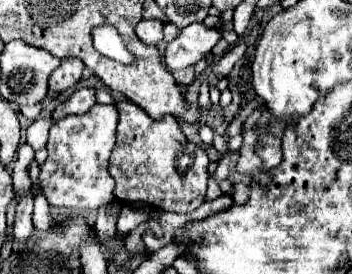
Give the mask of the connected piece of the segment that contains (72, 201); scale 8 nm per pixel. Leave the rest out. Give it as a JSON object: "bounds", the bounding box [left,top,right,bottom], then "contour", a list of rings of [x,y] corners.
{"bounds":[40,105,116,211],"contour":[[[94,105],[92,111],[84,115],[66,115],[64,119],[56,121],[50,129],[48,137],[48,159],[40,167],[40,185],[42,193],[54,207],[68,207],[68,209],[86,209],[96,211],[102,205],[114,199],[114,181],[108,173],[108,157],[112,153],[116,141],[116,105]]]}

